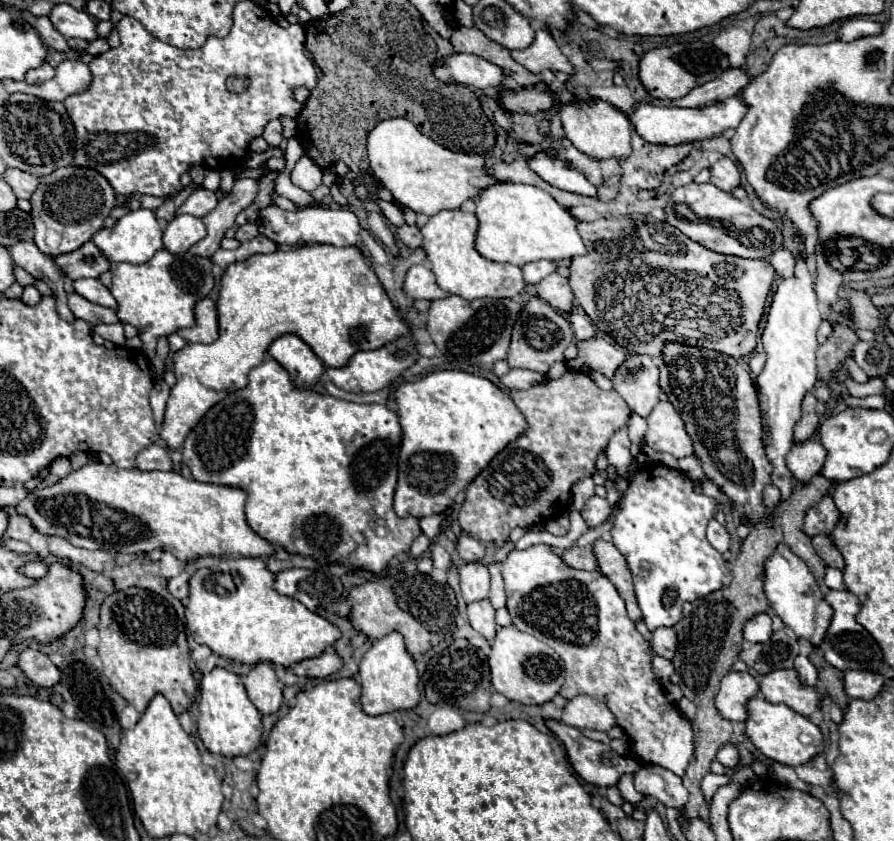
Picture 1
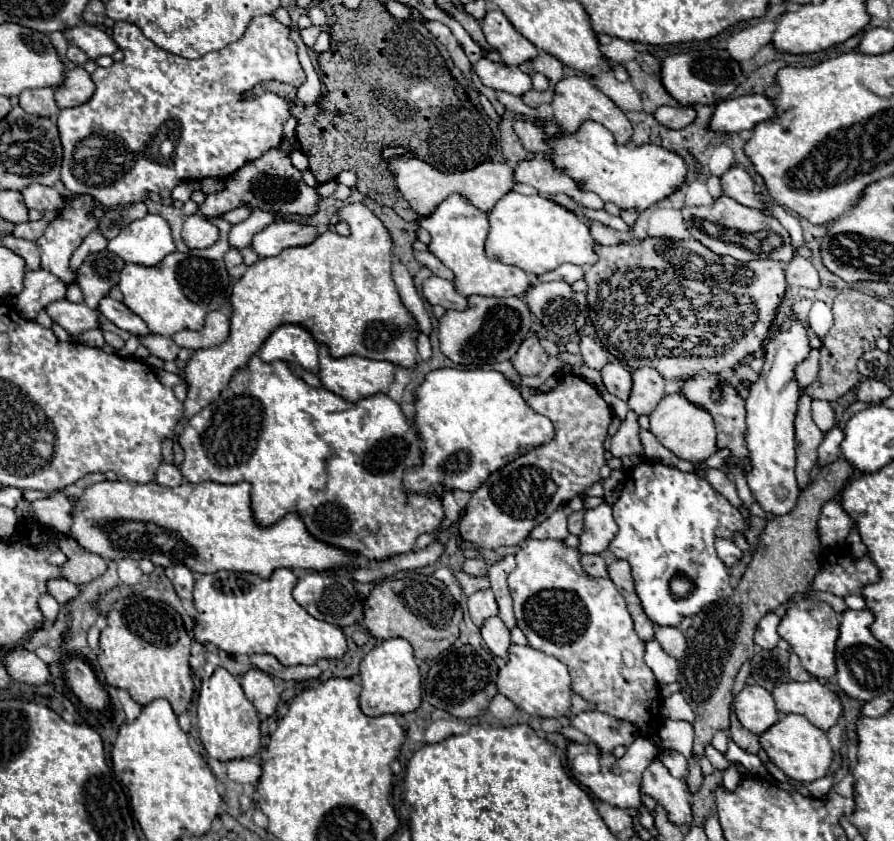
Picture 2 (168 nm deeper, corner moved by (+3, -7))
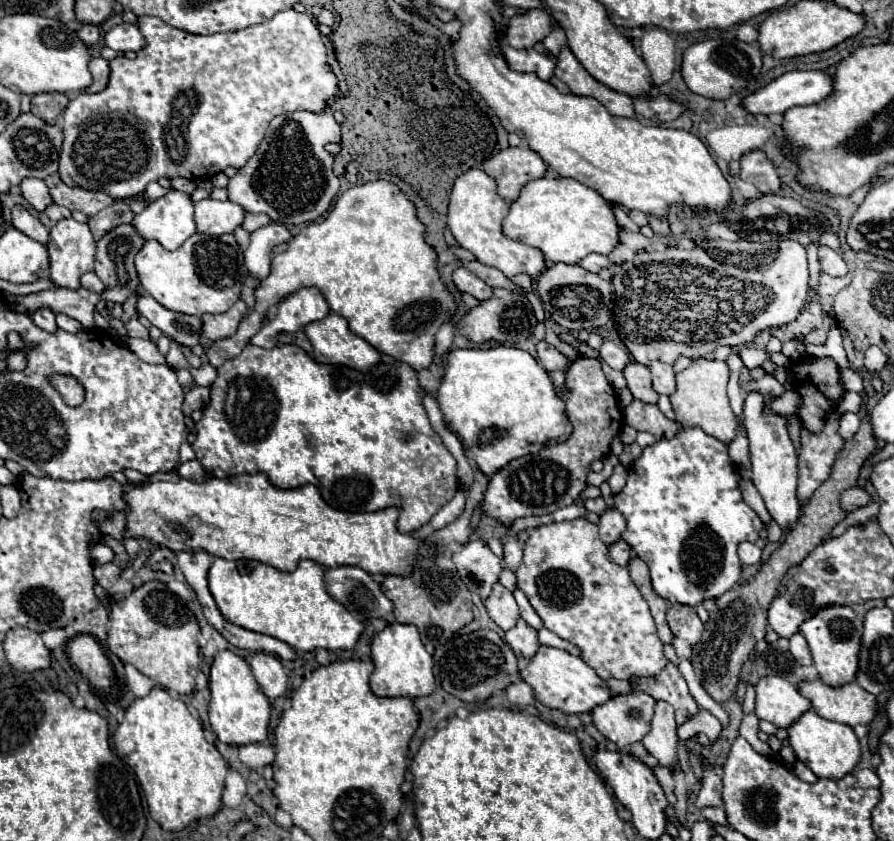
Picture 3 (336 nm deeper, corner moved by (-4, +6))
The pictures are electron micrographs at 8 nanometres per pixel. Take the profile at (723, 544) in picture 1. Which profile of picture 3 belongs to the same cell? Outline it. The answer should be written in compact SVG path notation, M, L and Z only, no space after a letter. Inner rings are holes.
M743 541L743 543L739 543L739 547L737 547L737 553L739 553L739 559L741 559L741 563L745 563L745 565L759 563L759 559L761 559L761 549L759 549L755 543L749 543L749 541Z

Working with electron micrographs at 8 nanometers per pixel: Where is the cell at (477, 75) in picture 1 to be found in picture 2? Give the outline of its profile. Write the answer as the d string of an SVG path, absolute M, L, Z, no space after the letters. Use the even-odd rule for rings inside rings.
M482 58L474 70L480 76L482 84L492 90L504 90L516 96L522 96L532 90L532 78L524 74L518 66L510 68L502 62L492 62L488 58Z

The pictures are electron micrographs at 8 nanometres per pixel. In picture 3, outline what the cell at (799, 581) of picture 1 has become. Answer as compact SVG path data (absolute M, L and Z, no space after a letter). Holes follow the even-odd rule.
M825 605L821 607L811 619L803 621L799 631L809 643L813 663L819 671L819 677L837 687L845 685L855 679L857 673L857 651L859 651L859 641L861 641L861 631L863 631L863 621L855 615L855 611L849 605Z

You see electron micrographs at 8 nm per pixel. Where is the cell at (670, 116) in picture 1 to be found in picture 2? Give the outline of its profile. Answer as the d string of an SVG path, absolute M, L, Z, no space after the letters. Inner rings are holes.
M748 94L740 98L728 98L716 104L710 128L720 134L738 134L752 130L756 124L776 116L774 100L764 94Z

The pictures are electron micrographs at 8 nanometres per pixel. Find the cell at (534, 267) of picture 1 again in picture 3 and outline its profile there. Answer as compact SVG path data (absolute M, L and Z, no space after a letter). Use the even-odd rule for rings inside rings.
M591 253L591 255L587 255L581 263L579 263L583 269L587 269L587 271L591 271L591 273L597 273L599 269L609 269L609 267L613 267L613 263L605 257L605 255L597 255L597 253Z

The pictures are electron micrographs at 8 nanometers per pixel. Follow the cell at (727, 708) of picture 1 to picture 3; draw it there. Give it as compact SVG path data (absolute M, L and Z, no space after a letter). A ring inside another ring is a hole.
M775 675L761 677L755 685L755 693L755 715L777 727L789 727L811 709L809 699L805 699L795 685Z

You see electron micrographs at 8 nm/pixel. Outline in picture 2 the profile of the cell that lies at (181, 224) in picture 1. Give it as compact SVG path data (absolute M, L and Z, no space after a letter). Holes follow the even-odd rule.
M200 214L188 216L182 226L182 238L188 248L210 248L216 244L220 230Z

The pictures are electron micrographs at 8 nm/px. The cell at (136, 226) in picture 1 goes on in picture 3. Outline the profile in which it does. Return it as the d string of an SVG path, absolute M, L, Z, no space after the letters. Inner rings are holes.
M169 191L135 215L133 227L141 239L155 239L167 251L173 251L197 233L193 223L193 203L187 193Z

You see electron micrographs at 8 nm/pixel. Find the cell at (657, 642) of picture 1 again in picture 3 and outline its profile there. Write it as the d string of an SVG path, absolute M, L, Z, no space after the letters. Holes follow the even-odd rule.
M669 607L667 609L667 623L675 637L689 641L695 645L701 639L703 623L695 613L695 607Z

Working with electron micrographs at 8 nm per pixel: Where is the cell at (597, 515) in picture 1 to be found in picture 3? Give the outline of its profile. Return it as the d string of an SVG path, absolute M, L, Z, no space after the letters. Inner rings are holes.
M607 507L601 513L597 527L599 527L601 541L605 545L611 545L621 537L621 531L625 531L625 517L615 507Z

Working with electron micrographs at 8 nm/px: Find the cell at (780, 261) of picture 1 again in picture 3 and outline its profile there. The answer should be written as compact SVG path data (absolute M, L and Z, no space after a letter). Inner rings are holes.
M819 245L819 265L821 265L821 271L831 275L831 277L843 277L847 273L847 265L843 263L841 255L829 247L823 247Z

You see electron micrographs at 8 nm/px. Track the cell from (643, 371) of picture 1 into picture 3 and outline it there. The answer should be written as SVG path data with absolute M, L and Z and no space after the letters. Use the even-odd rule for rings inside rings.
M661 361L651 363L651 375L653 375L653 389L659 395L671 395L675 391L675 373L673 367Z

